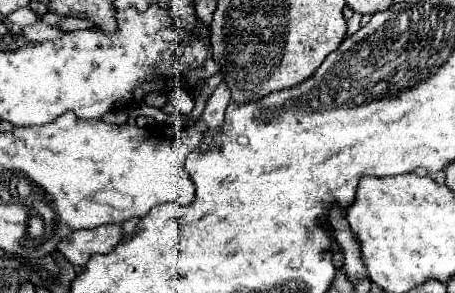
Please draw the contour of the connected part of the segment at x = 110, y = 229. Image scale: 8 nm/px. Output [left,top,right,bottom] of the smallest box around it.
[59,225,123,267]

